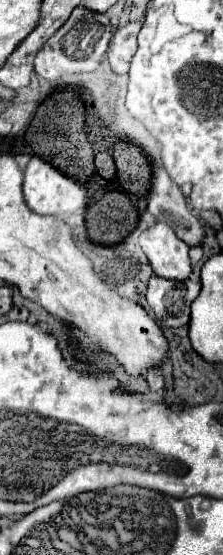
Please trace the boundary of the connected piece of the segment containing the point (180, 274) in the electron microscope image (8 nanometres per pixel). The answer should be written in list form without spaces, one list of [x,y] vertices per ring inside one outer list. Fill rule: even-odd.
[[[163,222],[143,230],[139,244],[157,276],[171,280],[187,280],[191,276],[189,246],[183,244]]]

